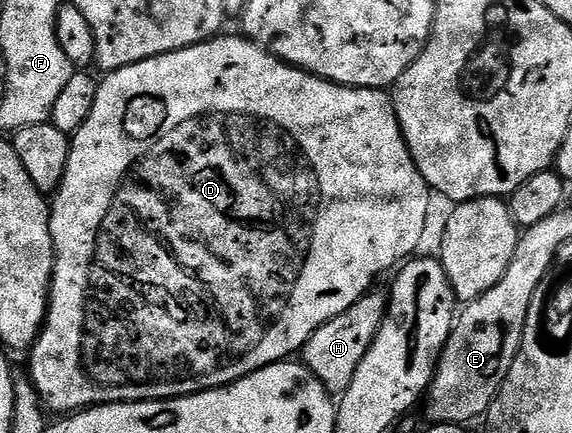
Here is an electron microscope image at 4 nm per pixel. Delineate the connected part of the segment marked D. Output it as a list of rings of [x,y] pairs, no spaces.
[[[220,34],[214,39],[206,39],[192,47],[186,47],[173,53],[165,53],[157,57],[149,57],[137,65],[125,65],[125,69],[108,71],[98,80],[97,101],[93,101],[93,113],[70,136],[71,152],[69,161],[65,165],[63,180],[59,190],[53,196],[51,209],[51,236],[55,246],[55,264],[51,278],[51,295],[47,299],[47,319],[43,322],[34,347],[30,348],[31,372],[29,378],[35,387],[35,394],[39,396],[42,406],[48,412],[78,413],[89,407],[97,407],[104,403],[141,403],[153,399],[178,399],[180,395],[196,395],[199,391],[211,391],[214,387],[227,387],[237,382],[241,377],[253,373],[262,367],[274,363],[290,360],[294,353],[302,352],[303,347],[313,337],[321,325],[333,321],[333,317],[341,317],[345,309],[349,309],[368,291],[376,286],[375,278],[383,275],[387,270],[398,268],[404,261],[412,258],[427,231],[427,214],[431,211],[433,192],[427,186],[425,177],[417,169],[415,159],[409,153],[407,142],[403,140],[403,130],[397,121],[395,104],[392,96],[386,90],[378,87],[342,87],[339,83],[330,83],[327,79],[318,79],[316,75],[302,71],[292,63],[286,63],[275,55],[269,54],[264,47],[242,34]]]

